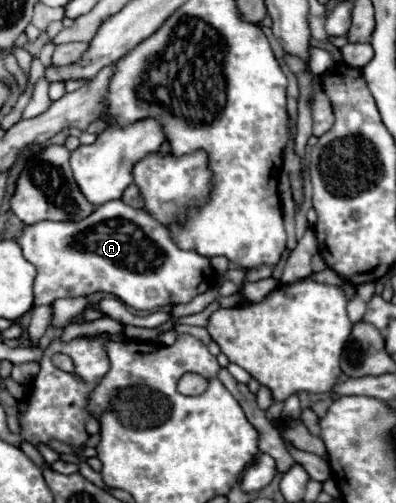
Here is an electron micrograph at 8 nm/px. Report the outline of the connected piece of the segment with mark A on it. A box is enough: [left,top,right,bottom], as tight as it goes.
[16,200,216,310]

